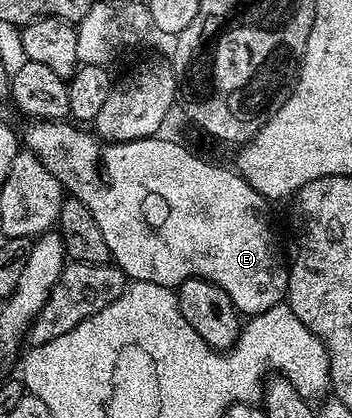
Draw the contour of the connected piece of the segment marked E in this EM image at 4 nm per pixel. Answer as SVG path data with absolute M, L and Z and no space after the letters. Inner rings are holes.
M34 121L27 125L30 126L25 129L24 133L22 131L20 135L23 146L29 152L36 154L41 162L52 172L52 175L56 175L56 179L61 183L63 190L67 194L80 199L80 203L84 203L84 207L88 207L88 211L92 211L92 219L96 219L96 223L100 227L100 235L104 235L104 243L108 243L108 251L113 264L122 269L131 282L147 281L157 285L177 287L185 283L189 277L202 277L205 281L216 283L216 287L220 287L226 292L232 299L234 308L242 315L263 313L274 305L283 304L286 296L288 273L284 268L283 262L281 265L274 258L274 233L270 230L269 219L266 218L267 198L263 197L261 193L257 193L233 168L225 169L222 165L213 165L212 162L205 161L202 157L197 157L192 150L185 149L184 146L177 145L174 141L165 141L165 136L162 135L145 137L135 141L115 141L103 144L97 136L91 135L89 132L86 134L82 130L85 128L79 127L74 123L67 123L66 121Z

